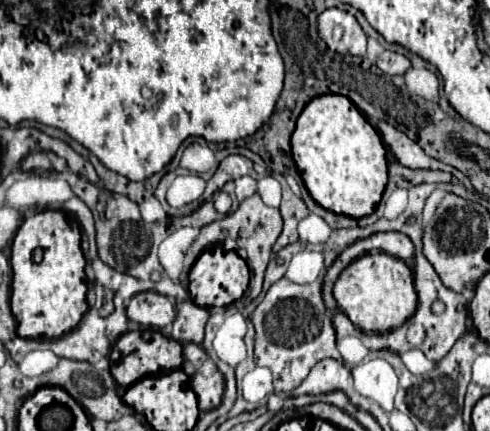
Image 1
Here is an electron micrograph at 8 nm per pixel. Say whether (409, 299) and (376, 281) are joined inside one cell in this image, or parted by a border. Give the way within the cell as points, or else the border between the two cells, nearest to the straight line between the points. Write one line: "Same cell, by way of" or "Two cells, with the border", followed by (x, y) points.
Same cell, by way of (389, 299)

